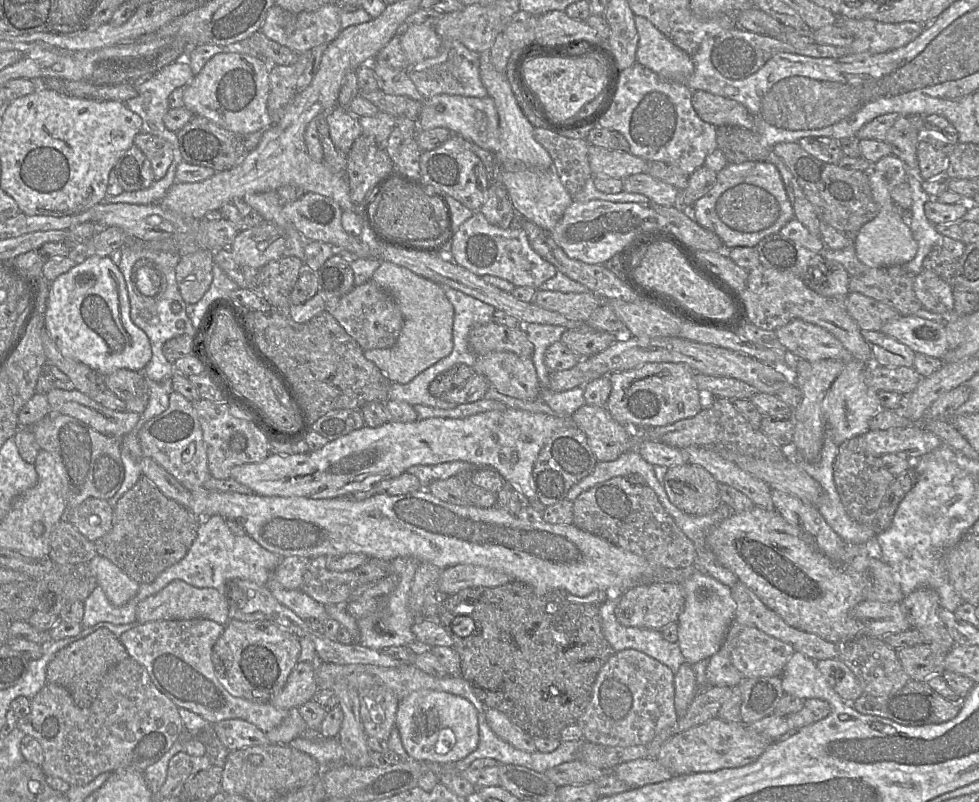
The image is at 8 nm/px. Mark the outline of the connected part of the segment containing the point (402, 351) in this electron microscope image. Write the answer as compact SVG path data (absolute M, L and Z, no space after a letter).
M382 261L371 280L394 298L403 315L403 327L392 347L365 350L363 354L391 383L409 383L452 352L454 308L441 285L394 263Z

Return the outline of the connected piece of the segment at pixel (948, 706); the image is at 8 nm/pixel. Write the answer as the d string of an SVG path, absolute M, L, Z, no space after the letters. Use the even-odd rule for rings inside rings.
M909 680L901 689L883 696L863 694L853 707L861 714L880 716L901 725L922 726L947 722L955 718L960 711L960 703L953 703L936 691L925 681Z

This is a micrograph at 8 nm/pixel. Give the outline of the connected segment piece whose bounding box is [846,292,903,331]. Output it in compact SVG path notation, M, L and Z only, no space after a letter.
M858 292L848 293L846 309L862 331L880 331L887 322L903 316L888 305Z

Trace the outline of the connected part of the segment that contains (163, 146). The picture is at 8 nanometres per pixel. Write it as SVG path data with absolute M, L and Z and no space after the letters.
M140 132L134 138L137 146L151 163L154 180L162 179L173 161L173 146L163 138Z

